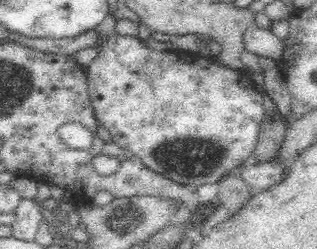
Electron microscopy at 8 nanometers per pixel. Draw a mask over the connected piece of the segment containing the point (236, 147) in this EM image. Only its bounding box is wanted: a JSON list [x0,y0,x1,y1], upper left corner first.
[87,33,266,188]

